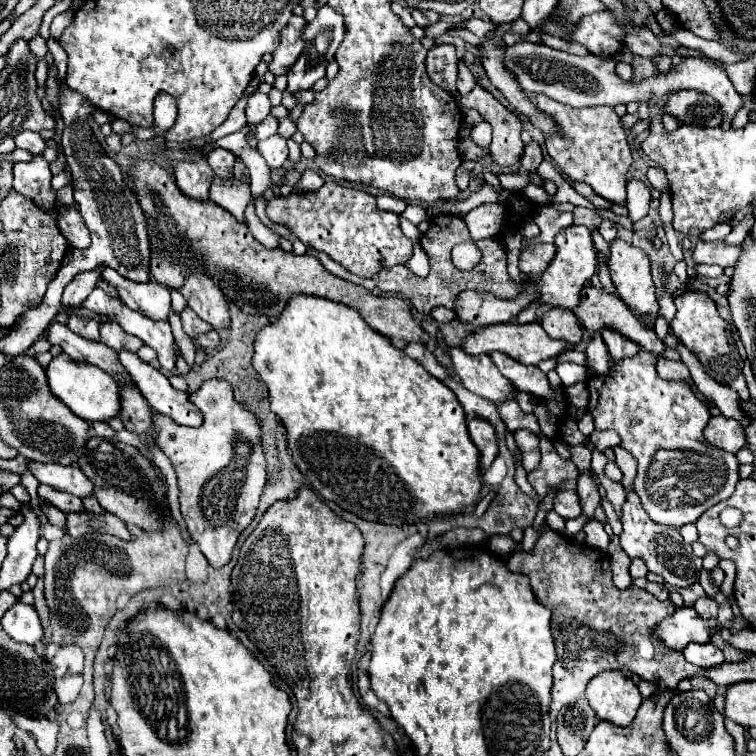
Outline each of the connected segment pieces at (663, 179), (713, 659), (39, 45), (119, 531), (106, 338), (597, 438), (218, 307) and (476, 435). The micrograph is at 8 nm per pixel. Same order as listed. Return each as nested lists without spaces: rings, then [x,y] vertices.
[[[651,166],[649,170],[647,170],[647,178],[649,178],[649,182],[651,182],[651,186],[655,188],[655,190],[659,190],[659,192],[671,192],[671,184],[669,184],[669,180],[667,180],[667,174],[661,170],[661,168],[655,168],[655,166]]]
[[[711,642],[689,644],[683,650],[683,656],[687,658],[687,662],[691,662],[695,666],[701,666],[701,668],[713,668],[713,666],[719,666],[723,662],[723,652],[717,646],[713,646]]]
[[[35,34],[31,40],[27,40],[29,44],[29,50],[33,56],[37,56],[37,60],[41,60],[45,54],[47,54],[47,44],[45,44],[45,38],[41,38],[39,34]]]
[[[65,512],[65,530],[69,536],[83,536],[87,532],[105,532],[105,534],[113,534],[117,538],[123,540],[131,540],[133,536],[129,534],[129,530],[125,528],[125,524],[105,512],[105,514],[93,514],[93,512]]]
[[[101,322],[101,328],[99,328],[99,340],[105,344],[105,346],[111,346],[113,350],[121,352],[121,350],[131,350],[131,352],[137,352],[143,342],[131,334],[127,334],[119,324],[115,322]]]
[[[593,430],[591,442],[595,444],[595,448],[597,448],[599,452],[605,452],[609,446],[617,446],[617,444],[619,444],[619,436],[615,436],[613,430],[607,430],[607,432]]]
[[[193,270],[187,274],[185,286],[181,286],[181,294],[187,300],[187,306],[193,308],[193,312],[209,322],[213,328],[229,326],[229,312],[227,312],[227,300],[223,292],[219,292],[219,286],[215,286],[215,280],[205,270]]]
[[[473,418],[469,420],[469,436],[473,440],[473,444],[477,446],[479,454],[481,454],[481,472],[485,472],[491,462],[497,456],[497,436],[495,436],[495,428],[489,422],[483,422],[481,418]]]

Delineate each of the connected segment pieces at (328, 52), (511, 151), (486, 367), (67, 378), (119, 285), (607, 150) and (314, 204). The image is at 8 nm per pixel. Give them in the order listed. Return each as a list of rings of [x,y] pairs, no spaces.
[[[321,6],[317,10],[317,18],[313,22],[307,24],[305,32],[303,32],[303,40],[305,40],[305,48],[303,48],[303,54],[299,56],[299,60],[293,64],[293,68],[289,70],[287,78],[289,78],[289,84],[287,84],[287,92],[291,94],[297,94],[297,92],[303,92],[303,90],[309,90],[313,88],[313,84],[325,76],[325,66],[329,64],[329,60],[333,60],[341,40],[343,40],[343,34],[345,34],[345,28],[343,28],[343,16],[337,14],[333,8],[329,6]]]
[[[477,82],[469,94],[459,96],[459,106],[479,110],[485,122],[493,126],[493,142],[489,146],[491,162],[499,168],[513,168],[521,160],[525,147],[521,140],[523,124],[517,114],[507,110]]]
[[[455,346],[451,348],[451,360],[455,374],[461,378],[461,384],[473,394],[495,404],[507,398],[515,398],[517,390],[497,370],[497,366],[487,354],[471,356],[461,346]]]
[[[61,352],[49,362],[47,380],[49,380],[51,394],[57,400],[61,400],[75,416],[87,422],[97,422],[97,420],[103,422],[117,416],[119,412],[119,384],[115,378],[111,378],[111,374],[99,370],[97,366],[85,362],[73,362],[65,352]]]
[[[107,266],[103,268],[103,280],[109,282],[119,292],[119,298],[131,310],[137,310],[151,320],[167,320],[167,314],[171,308],[167,286],[159,286],[157,282],[135,284]]]
[[[537,94],[537,108],[553,118],[557,132],[545,138],[545,150],[551,156],[553,164],[567,174],[571,180],[589,184],[599,196],[609,202],[625,202],[625,184],[627,170],[631,166],[631,146],[629,146],[629,128],[623,126],[621,118],[613,112],[611,106],[591,106],[591,108],[571,108],[559,104],[545,94]]]
[[[327,180],[317,192],[273,196],[267,204],[271,222],[289,228],[305,246],[329,254],[349,272],[373,278],[383,268],[405,264],[413,254],[413,242],[401,232],[399,216],[377,208],[377,198],[365,190]]]

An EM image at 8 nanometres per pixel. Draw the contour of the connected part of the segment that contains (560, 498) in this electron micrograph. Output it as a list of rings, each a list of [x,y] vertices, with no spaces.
[[[557,492],[557,496],[555,496],[555,508],[553,510],[559,516],[563,516],[565,520],[577,518],[581,514],[579,496],[575,492]]]

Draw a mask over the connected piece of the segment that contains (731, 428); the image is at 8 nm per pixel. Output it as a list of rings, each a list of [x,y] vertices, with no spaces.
[[[723,414],[711,416],[711,420],[705,428],[705,438],[713,446],[727,450],[731,454],[737,454],[741,448],[747,446],[745,428],[739,426],[739,422],[735,422],[735,418],[723,418]]]

